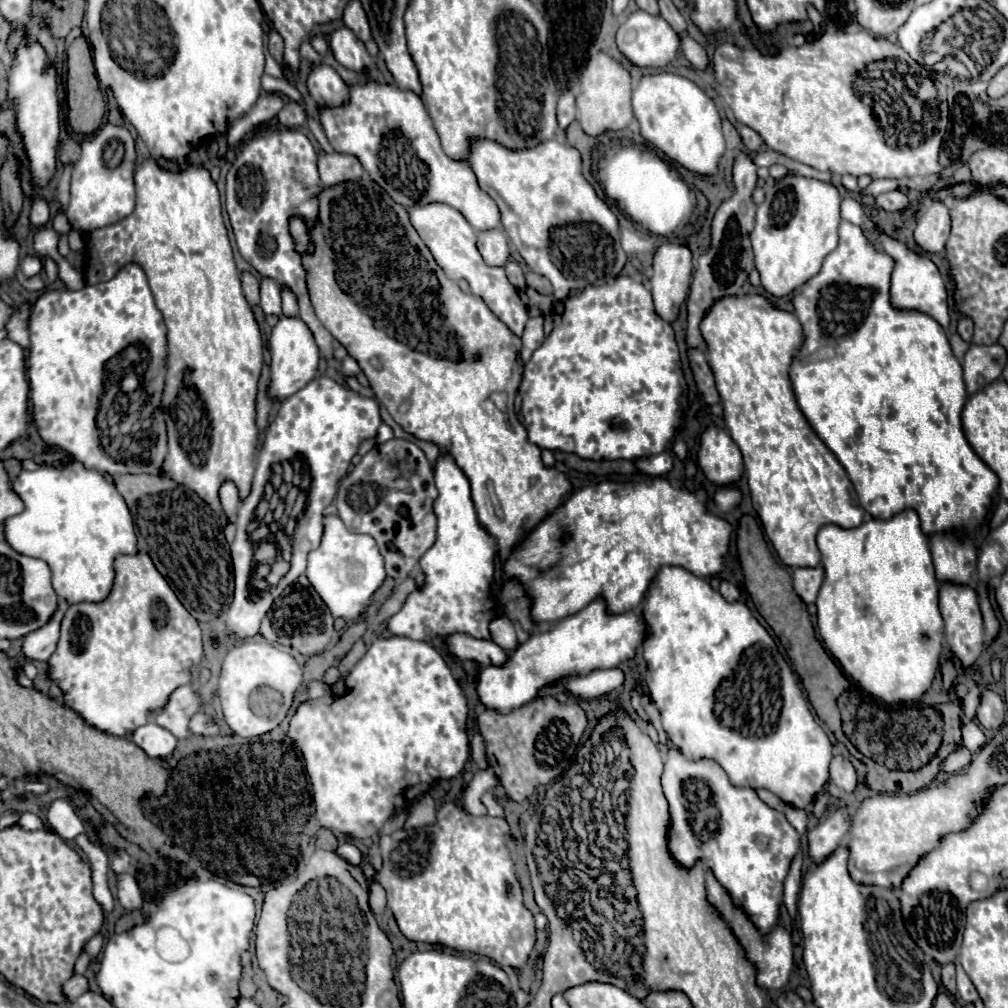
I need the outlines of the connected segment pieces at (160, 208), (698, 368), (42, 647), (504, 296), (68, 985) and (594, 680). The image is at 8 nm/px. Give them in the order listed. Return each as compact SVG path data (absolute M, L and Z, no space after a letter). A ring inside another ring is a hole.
M146 159L138 165L134 181L134 211L126 219L90 233L90 265L86 269L86 283L92 285L108 281L126 263L140 263L148 275L154 301L168 327L168 373L164 389L168 459L164 461L162 473L164 477L196 491L226 521L218 499L220 485L224 481L236 483L240 501L244 501L250 493L256 467L256 395L264 361L260 327L240 287L228 231L222 221L218 187L210 179L210 173L204 167L188 167L180 173L168 173L160 169L154 159Z
M688 349L688 359L690 359L690 369L694 373L694 381L698 387L698 393L708 405L714 405L720 401L714 373L706 361L706 355L700 349Z
M62 601L56 615L44 627L40 627L40 631L26 635L26 639L22 643L22 653L16 661L18 667L24 667L28 661L48 661L50 659L50 655L56 651L56 643L60 637L60 619L62 619L66 607L68 607L68 603Z
M428 203L428 205L412 205L408 209L410 223L418 231L420 239L430 249L436 263L442 267L442 271L450 279L466 279L470 283L470 289L474 295L482 297L484 303L490 307L490 311L514 333L522 335L524 325L528 321L528 309L522 307L522 301L518 297L518 291L508 283L502 267L488 267L484 259L480 259L480 253L476 249L476 231L470 227L470 223L464 219L460 211L446 203Z
M74 975L74 977L70 977L70 979L62 985L62 995L64 995L68 1001L78 999L84 991L88 991L88 981L86 981L86 977L82 977L82 975Z
M618 667L612 669L594 669L586 675L566 675L554 685L564 687L570 695L578 699L594 699L618 689L624 683L624 671Z

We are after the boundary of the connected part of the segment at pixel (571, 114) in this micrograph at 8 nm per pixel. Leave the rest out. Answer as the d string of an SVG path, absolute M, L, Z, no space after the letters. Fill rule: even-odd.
M564 91L558 99L558 125L560 129L566 129L576 117L576 103L574 95L570 91Z

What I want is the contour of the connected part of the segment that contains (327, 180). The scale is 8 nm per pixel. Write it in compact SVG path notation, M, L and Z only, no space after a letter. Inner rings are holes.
M320 153L318 155L320 181L330 187L342 181L356 181L362 177L362 165L354 155L344 153Z

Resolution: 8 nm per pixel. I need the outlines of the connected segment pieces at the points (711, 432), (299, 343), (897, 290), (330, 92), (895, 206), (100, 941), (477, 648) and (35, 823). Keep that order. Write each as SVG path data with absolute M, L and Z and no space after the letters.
M714 425L702 433L698 463L704 475L716 485L738 483L744 473L738 445L732 441L728 431Z
M280 315L278 323L272 329L270 335L270 395L276 399L286 399L288 395L294 395L300 391L308 381L312 381L320 367L320 349L314 341L312 331L300 317L286 317Z
M880 235L880 241L882 241L884 251L894 261L894 269L892 269L892 277L890 277L890 303L892 303L892 307L902 309L902 311L926 313L934 321L938 321L944 329L948 329L948 323L950 323L948 291L946 291L946 285L942 281L940 271L936 269L936 265L928 257L916 255L904 243L900 243L888 235Z
M318 65L310 73L308 91L320 107L344 107L350 101L348 85L328 65Z
M888 191L888 193L882 193L876 197L876 205L882 207L884 211L902 211L910 203L902 191Z
M98 933L96 937L92 937L92 939L88 939L88 941L86 941L84 951L92 957L92 961L96 961L96 959L98 959L98 955L100 955L100 951L102 951L102 945L104 945L104 937Z
M450 635L446 639L450 653L454 653L460 659L472 659L478 661L482 667L502 667L508 661L508 653L500 649L494 641L484 641L484 639L474 639L470 635Z
M20 813L20 817L18 817L16 825L18 825L18 827L22 827L22 829L30 829L30 831L44 827L44 825L42 825L42 821L40 821L34 813Z

